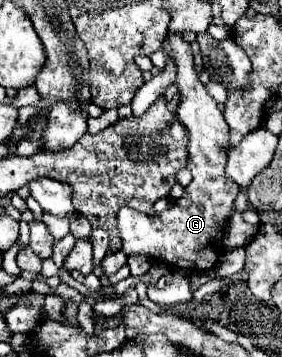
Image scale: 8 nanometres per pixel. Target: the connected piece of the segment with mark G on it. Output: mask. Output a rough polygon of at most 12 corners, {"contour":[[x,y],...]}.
{"contour":[[190,44],[178,66],[192,182],[162,214],[122,206],[122,252],[212,270],[240,186],[224,174],[228,124]]}

